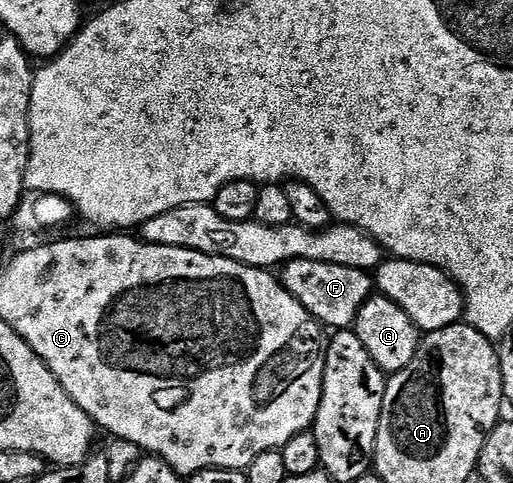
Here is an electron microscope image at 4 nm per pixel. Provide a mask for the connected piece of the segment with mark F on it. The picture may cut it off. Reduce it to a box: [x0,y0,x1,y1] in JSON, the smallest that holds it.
[280,260,376,330]

